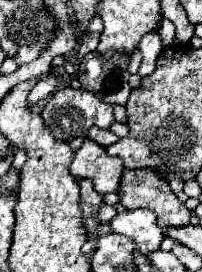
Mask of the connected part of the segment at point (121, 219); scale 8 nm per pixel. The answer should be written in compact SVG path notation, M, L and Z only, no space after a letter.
M144 208L144 210L120 212L110 224L114 232L132 238L142 254L150 254L152 250L158 250L160 242L164 240L164 232L156 224L156 220L158 220L156 214Z

